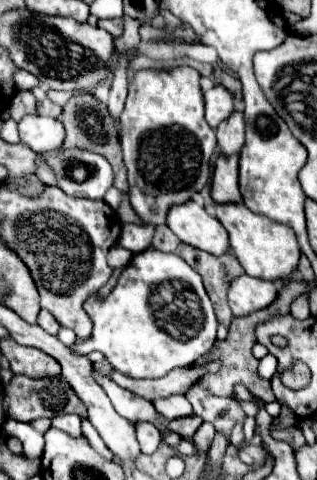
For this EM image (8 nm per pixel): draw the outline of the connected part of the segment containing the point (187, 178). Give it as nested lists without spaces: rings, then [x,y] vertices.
[[[181,66],[173,70],[141,70],[129,84],[127,104],[121,114],[121,148],[129,176],[131,206],[143,222],[165,224],[171,206],[185,204],[211,182],[211,158],[217,150],[217,136],[205,122],[199,78],[201,74],[195,68]]]

